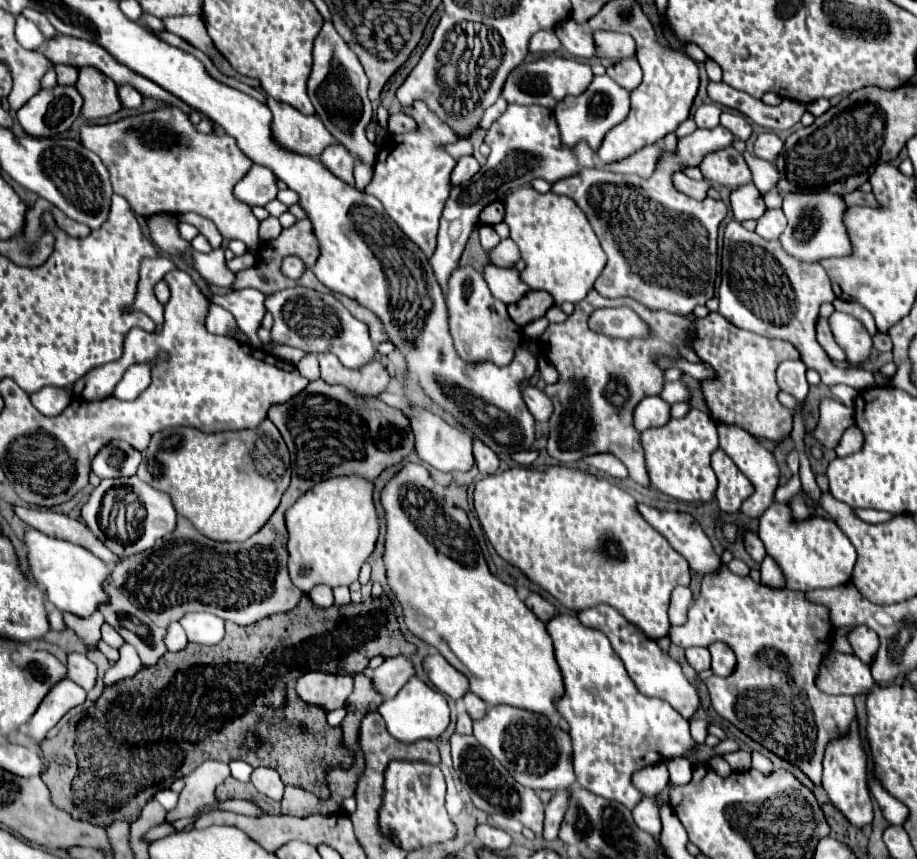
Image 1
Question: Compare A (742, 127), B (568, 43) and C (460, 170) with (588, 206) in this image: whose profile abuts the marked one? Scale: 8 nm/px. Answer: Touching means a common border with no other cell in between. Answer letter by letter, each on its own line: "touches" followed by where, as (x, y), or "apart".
A: touches (728, 130)
B: apart
C: apart

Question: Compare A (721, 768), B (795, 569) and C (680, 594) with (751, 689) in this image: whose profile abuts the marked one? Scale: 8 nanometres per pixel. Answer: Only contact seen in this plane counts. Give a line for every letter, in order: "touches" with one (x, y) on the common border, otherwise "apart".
A: apart
B: touches (795, 590)
C: touches (686, 614)

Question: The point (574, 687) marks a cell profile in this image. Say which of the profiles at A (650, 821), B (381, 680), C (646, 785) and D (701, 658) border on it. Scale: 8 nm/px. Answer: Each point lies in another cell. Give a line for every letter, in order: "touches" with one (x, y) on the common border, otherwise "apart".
A: touches (637, 804)
B: apart
C: touches (640, 770)
D: apart

